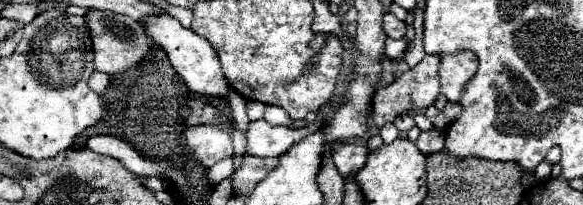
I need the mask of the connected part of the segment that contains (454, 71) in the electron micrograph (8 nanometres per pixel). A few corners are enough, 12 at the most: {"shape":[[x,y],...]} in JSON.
{"shape":[[467,50],[443,54],[441,94],[457,102],[463,84],[479,62]]}

